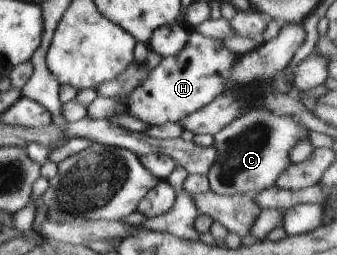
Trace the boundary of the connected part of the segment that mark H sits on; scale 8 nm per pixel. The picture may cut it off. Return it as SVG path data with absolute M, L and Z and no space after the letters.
M191 29L188 41L180 53L174 57L164 57L158 67L150 71L144 83L132 91L132 97L127 103L129 115L150 126L182 121L227 91L226 79L230 77L230 71L238 58L223 42Z

